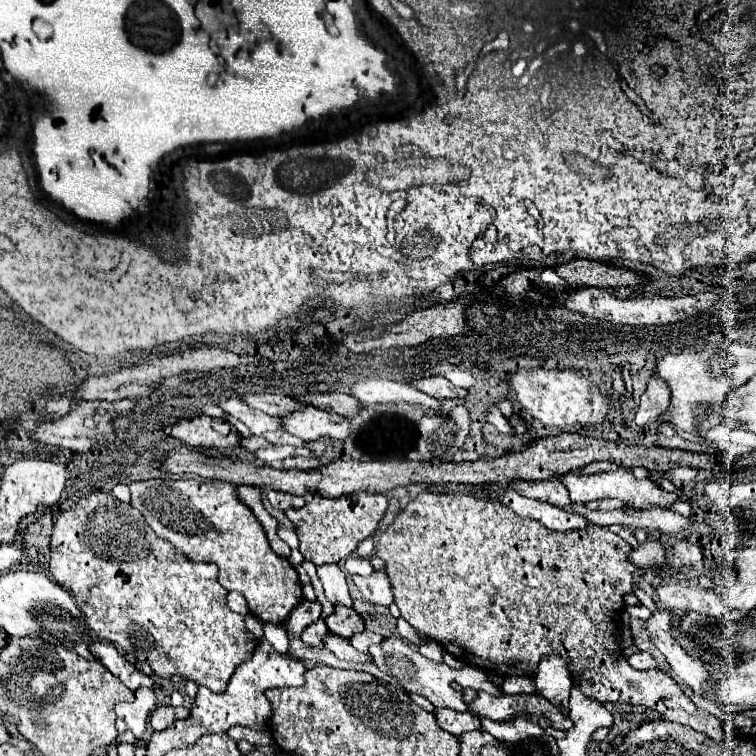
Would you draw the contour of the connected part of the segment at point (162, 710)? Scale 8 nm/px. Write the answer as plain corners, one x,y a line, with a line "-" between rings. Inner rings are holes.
160,706
160,708
156,708
156,710
152,712
152,716
150,716
150,726
152,726
154,730
164,730
164,728
168,728
172,722
176,722
176,720
180,720
180,718
184,718
184,716
188,716
188,710
186,710
184,706
180,706
180,708

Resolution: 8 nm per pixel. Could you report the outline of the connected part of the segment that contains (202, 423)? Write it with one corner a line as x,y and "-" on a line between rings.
196,416
196,418
182,418
172,426
164,426
162,432
166,436
178,438
184,444
204,446
204,448
228,448
238,444
238,432
234,426
224,422
222,418
210,416

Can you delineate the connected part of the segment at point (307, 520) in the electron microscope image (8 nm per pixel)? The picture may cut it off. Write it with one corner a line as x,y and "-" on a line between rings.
354,492
336,500
324,498
316,493
314,498
302,508
289,508
285,511
285,515
296,526
302,556
308,562
314,562
320,566
320,564
340,562
342,558
354,554
358,544
374,534
374,528
384,516
388,504
388,500
381,493

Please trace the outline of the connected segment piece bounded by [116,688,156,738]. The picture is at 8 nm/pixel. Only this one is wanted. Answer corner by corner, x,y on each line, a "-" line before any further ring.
138,688
134,702
116,704
116,714
118,714
118,718
122,718
128,724
128,728
134,732
134,736
140,738
140,734
146,728
150,712
156,708
154,704
156,704
154,692
150,688

